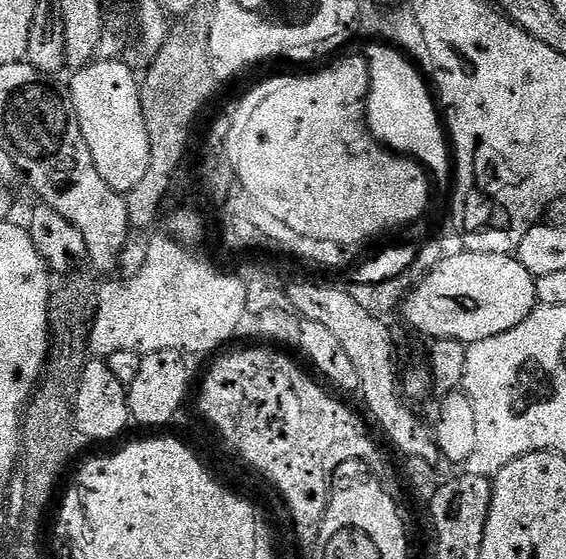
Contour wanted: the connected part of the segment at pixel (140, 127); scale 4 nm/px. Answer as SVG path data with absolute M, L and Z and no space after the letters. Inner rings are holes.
M96 59L71 76L72 106L82 139L86 139L90 155L94 155L94 167L98 167L98 175L106 179L115 193L126 195L138 187L146 175L146 167L150 167L150 135L146 135L146 119L140 102L142 90L136 82L136 73L124 61Z

